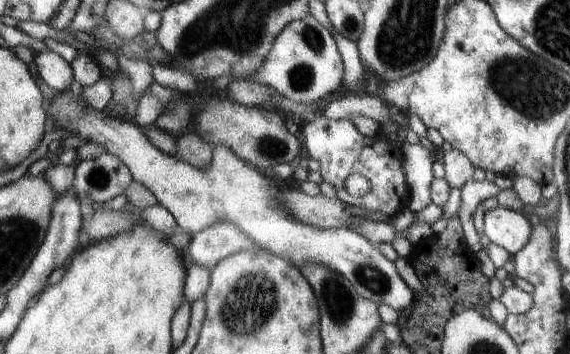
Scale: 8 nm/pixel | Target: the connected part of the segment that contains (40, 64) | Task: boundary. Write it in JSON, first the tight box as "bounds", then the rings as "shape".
{"bounds":[34,50,73,92],"shape":[[[51,50],[35,54],[34,63],[39,76],[57,92],[68,91],[73,83],[72,68],[57,53]]]}

